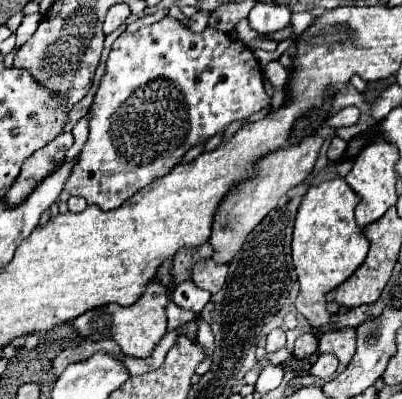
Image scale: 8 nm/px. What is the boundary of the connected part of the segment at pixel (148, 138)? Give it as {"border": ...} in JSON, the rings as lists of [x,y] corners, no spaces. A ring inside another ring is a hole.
{"border":[[[173,17],[143,25],[135,33],[123,31],[111,47],[105,73],[87,111],[89,139],[77,155],[65,191],[83,197],[89,205],[99,205],[103,211],[117,209],[133,193],[179,165],[191,147],[203,145],[233,121],[243,121],[269,105],[271,99],[265,93],[262,67],[243,41],[231,39],[227,33],[211,27],[193,33]]]}

